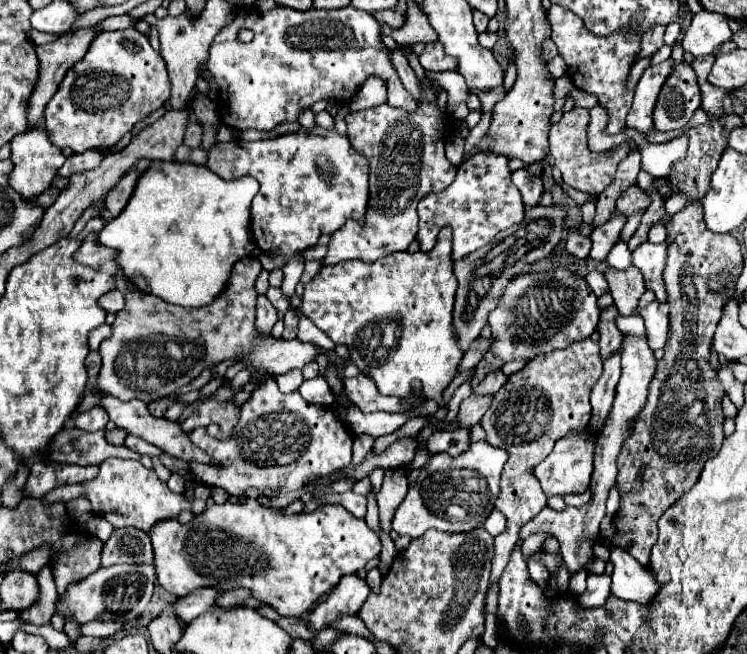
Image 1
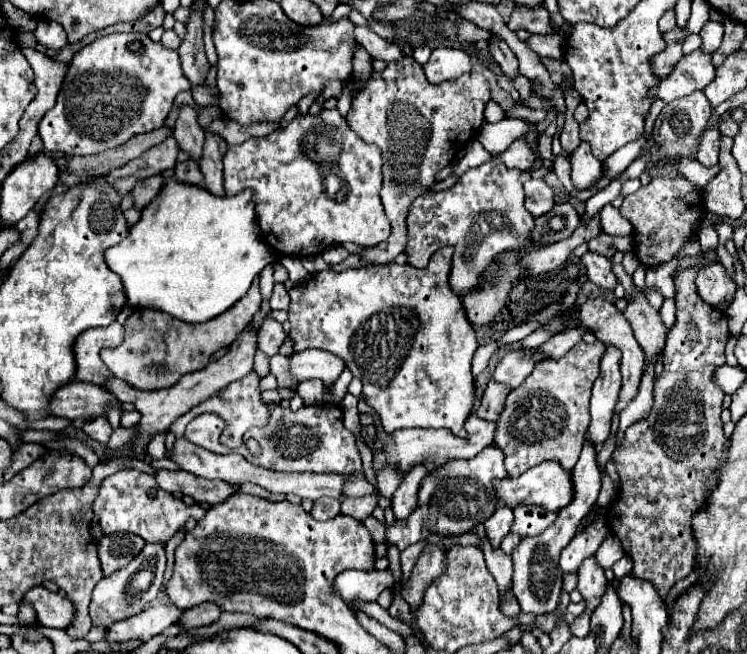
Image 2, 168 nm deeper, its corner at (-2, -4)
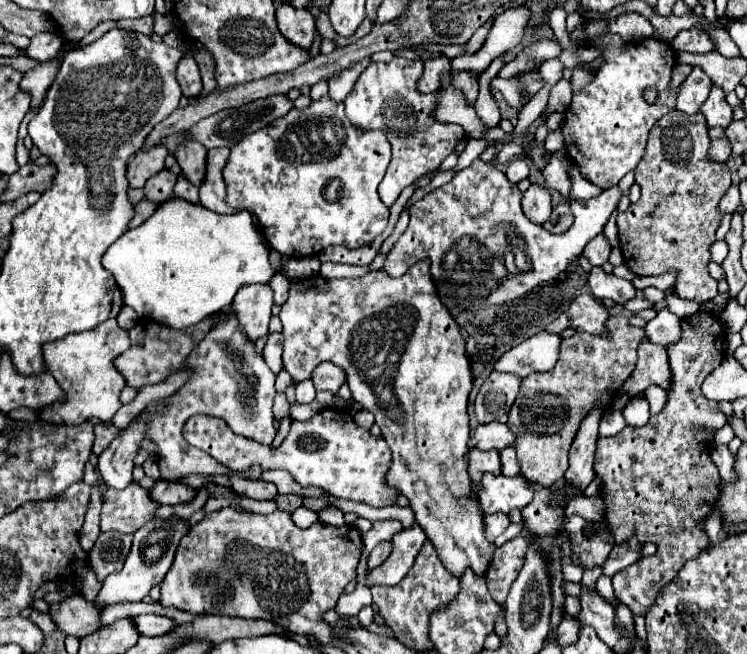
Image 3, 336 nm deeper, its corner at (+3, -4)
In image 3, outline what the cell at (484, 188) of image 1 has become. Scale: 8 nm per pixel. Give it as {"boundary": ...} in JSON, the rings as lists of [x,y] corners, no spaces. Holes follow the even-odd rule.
{"boundary":[[[475,159],[469,167],[459,171],[449,183],[433,189],[423,199],[419,199],[409,209],[409,227],[399,237],[399,241],[393,245],[393,249],[387,253],[383,269],[391,277],[401,277],[409,267],[413,267],[417,261],[429,257],[431,259],[431,275],[437,283],[437,293],[441,297],[441,303],[449,311],[477,311],[489,305],[513,301],[527,291],[531,291],[535,285],[545,283],[549,279],[555,279],[575,257],[581,255],[583,247],[603,233],[603,227],[613,213],[613,209],[619,203],[619,189],[617,185],[611,189],[601,191],[601,195],[587,199],[587,201],[573,201],[573,215],[575,221],[569,231],[561,235],[553,235],[545,231],[541,225],[531,223],[525,213],[521,211],[521,191],[517,189],[517,183],[509,183],[507,175],[499,171],[493,163],[485,163],[481,159]]]}

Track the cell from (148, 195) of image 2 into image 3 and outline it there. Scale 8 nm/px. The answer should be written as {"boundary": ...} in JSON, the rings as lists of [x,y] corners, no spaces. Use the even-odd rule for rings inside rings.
{"boundary":[[[167,169],[159,171],[155,177],[147,179],[143,191],[145,191],[145,199],[149,199],[151,203],[163,203],[173,195],[173,185],[177,181],[177,175],[169,173]]]}

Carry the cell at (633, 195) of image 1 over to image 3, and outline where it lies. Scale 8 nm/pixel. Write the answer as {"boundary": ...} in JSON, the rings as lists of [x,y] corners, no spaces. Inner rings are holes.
{"boundary":[[[669,111],[669,115],[661,117],[647,141],[645,155],[635,169],[635,181],[641,187],[641,199],[629,205],[627,211],[617,215],[619,227],[619,243],[625,257],[625,265],[637,275],[661,275],[665,271],[677,271],[675,291],[681,299],[689,299],[695,303],[705,303],[717,295],[717,281],[709,275],[707,263],[711,261],[709,245],[715,241],[715,231],[719,227],[721,215],[717,211],[719,199],[731,185],[729,169],[725,163],[713,163],[707,159],[709,149],[709,135],[707,123],[703,115],[685,115],[683,111]]]}

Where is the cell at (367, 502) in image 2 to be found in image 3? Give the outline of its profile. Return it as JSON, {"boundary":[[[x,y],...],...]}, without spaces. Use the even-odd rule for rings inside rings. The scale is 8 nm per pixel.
{"boundary":[[[423,259],[419,263],[415,263],[405,275],[401,277],[389,277],[383,269],[379,271],[369,271],[367,275],[359,277],[359,279],[325,279],[321,275],[313,275],[309,279],[299,279],[299,281],[291,281],[291,287],[289,287],[289,299],[281,305],[281,313],[279,313],[279,319],[283,321],[283,337],[285,337],[285,343],[283,343],[283,365],[285,369],[289,371],[289,375],[299,383],[299,381],[305,381],[311,377],[311,371],[315,365],[319,365],[321,361],[331,361],[339,367],[345,369],[347,373],[347,381],[349,381],[349,387],[351,387],[351,395],[355,399],[355,403],[359,403],[363,409],[371,411],[375,415],[375,423],[379,425],[381,429],[381,435],[383,439],[389,443],[391,447],[391,467],[385,475],[385,483],[393,489],[397,489],[399,493],[403,493],[407,499],[409,499],[409,505],[413,507],[415,511],[415,517],[417,517],[417,523],[423,527],[427,539],[437,547],[439,551],[439,557],[443,561],[443,565],[455,575],[455,577],[461,577],[463,569],[465,567],[471,567],[477,575],[485,575],[489,563],[491,563],[491,557],[493,557],[493,551],[495,551],[495,545],[489,543],[483,535],[483,515],[479,513],[477,509],[477,501],[471,497],[473,493],[473,485],[469,481],[469,475],[467,475],[467,441],[469,441],[469,417],[467,417],[467,397],[469,397],[469,391],[471,391],[471,369],[469,369],[469,357],[467,357],[467,349],[465,349],[465,337],[461,333],[461,327],[459,323],[451,317],[449,311],[445,311],[445,307],[439,303],[439,295],[437,295],[437,287],[433,283],[433,277],[431,277],[431,271],[429,271],[429,259]]]}

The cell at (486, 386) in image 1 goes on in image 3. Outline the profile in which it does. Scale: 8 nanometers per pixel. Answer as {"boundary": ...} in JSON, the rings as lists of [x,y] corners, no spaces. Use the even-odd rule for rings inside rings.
{"boundary":[[[541,331],[505,351],[505,355],[501,355],[501,359],[495,363],[495,371],[513,373],[521,379],[535,371],[549,371],[557,363],[559,343],[561,335]]]}

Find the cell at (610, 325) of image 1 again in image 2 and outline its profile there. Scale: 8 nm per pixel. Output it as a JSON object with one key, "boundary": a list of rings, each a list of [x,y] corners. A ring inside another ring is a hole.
{"boundary":[[[608,347],[606,355],[602,357],[600,377],[594,383],[592,399],[590,399],[590,425],[586,431],[586,441],[592,445],[604,443],[610,435],[612,413],[618,403],[618,393],[622,387],[622,375],[618,371],[622,355],[616,347]]]}

